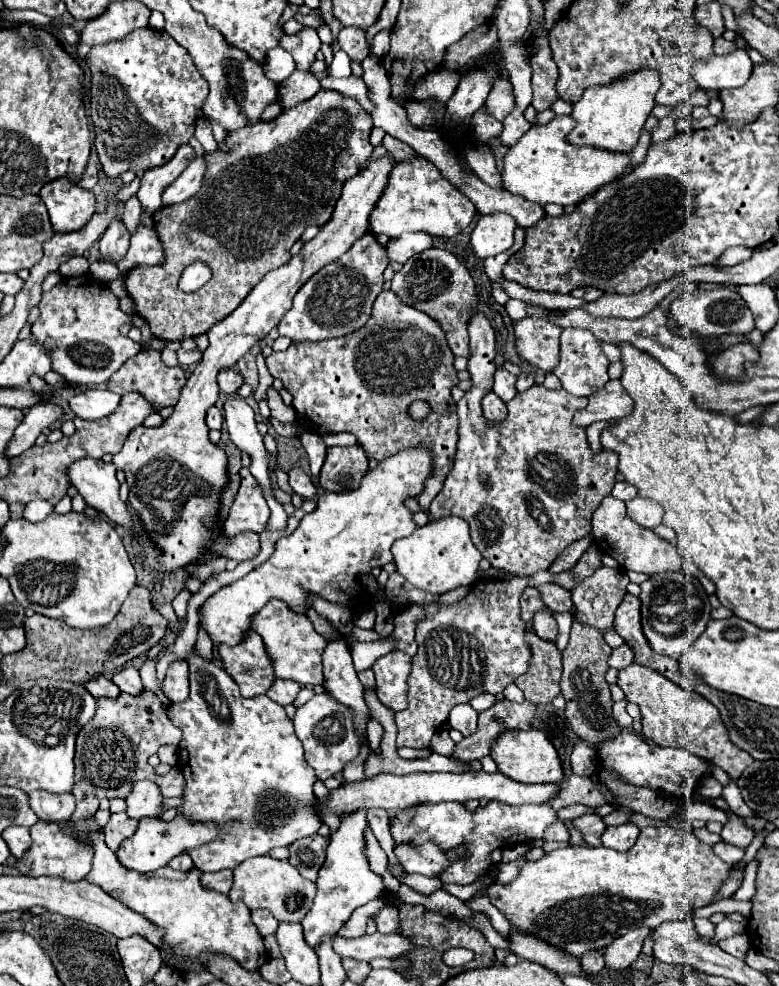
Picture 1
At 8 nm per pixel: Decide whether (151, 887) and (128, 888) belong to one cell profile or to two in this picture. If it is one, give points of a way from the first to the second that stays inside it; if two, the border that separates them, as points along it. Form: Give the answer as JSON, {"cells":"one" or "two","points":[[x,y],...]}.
{"cells":"one","points":[[139,884]]}

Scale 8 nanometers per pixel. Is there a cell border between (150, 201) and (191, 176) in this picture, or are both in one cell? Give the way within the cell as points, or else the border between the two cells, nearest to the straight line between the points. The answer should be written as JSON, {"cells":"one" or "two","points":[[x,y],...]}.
{"cells":"two","points":[[163,206],[162,195],[164,194],[164,191],[180,176],[180,173],[184,171],[186,167],[188,167],[188,165],[195,159],[196,156]]}

